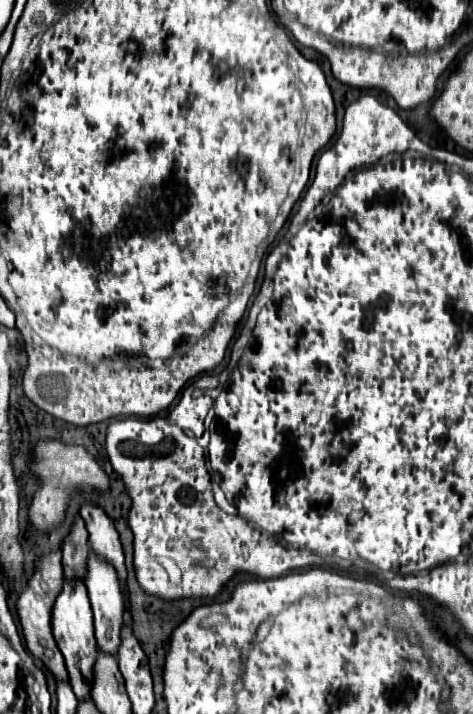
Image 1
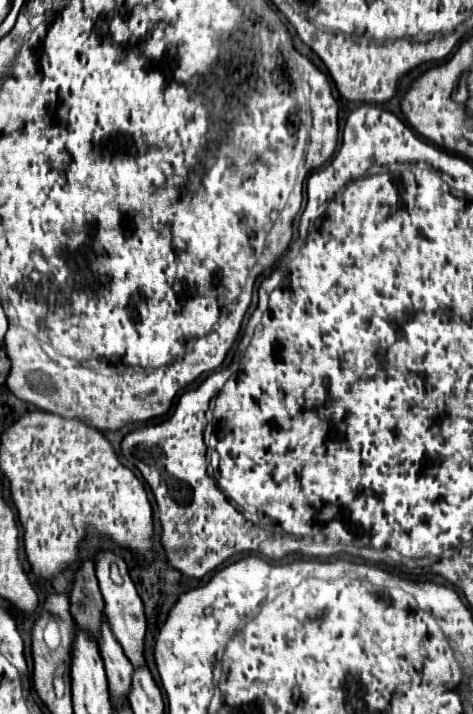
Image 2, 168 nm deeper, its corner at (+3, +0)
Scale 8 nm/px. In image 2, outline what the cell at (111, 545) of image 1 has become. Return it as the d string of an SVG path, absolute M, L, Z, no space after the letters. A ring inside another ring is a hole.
M100 552L98 560L96 560L96 576L98 576L100 590L102 590L102 596L104 596L104 602L106 602L104 614L106 614L108 624L112 624L112 634L116 636L118 644L124 648L126 658L136 668L146 666L146 660L144 660L144 636L146 636L144 606L142 606L142 600L140 600L140 596L138 596L138 592L136 592L136 588L134 588L134 584L130 580L130 576L128 576L124 560L120 556L114 556L112 552ZM112 566L118 568L118 576L110 574Z

